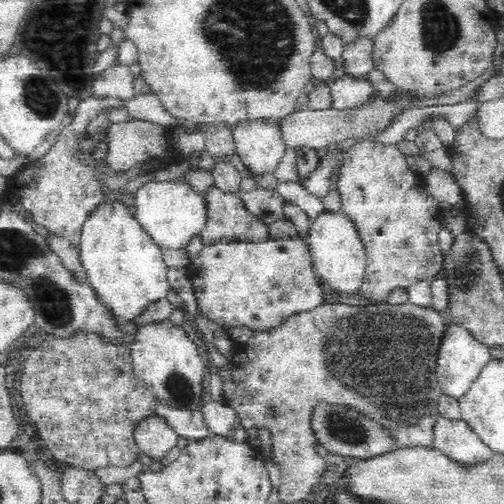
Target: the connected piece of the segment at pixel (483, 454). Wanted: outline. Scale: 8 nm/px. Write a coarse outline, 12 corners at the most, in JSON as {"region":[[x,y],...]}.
{"region":[[438,416],[433,446],[466,465],[493,454],[461,416]]}

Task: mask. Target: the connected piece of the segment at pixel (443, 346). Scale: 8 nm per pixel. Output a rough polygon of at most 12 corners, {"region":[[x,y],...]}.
{"region":[[454,320],[437,346],[435,377],[459,399],[490,347]]}

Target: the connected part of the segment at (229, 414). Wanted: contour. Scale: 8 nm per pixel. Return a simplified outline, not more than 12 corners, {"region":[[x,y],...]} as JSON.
{"region":[[211,399],[200,409],[211,434],[245,443],[231,406]]}

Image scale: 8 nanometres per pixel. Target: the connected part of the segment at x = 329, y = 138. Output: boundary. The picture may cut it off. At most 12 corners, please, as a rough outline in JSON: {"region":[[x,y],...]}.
{"region":[[375,90],[354,108],[292,112],[286,144],[322,148],[376,135],[414,106],[421,94]]}

